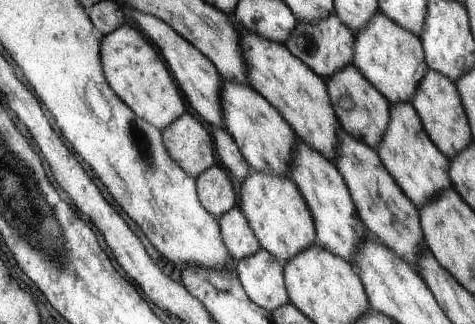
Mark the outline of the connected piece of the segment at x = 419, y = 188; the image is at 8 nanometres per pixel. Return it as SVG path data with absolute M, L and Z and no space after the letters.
M389 102L389 113L391 122L388 132L376 149L377 153L388 173L395 178L399 188L407 194L407 197L416 206L426 207L439 193L454 188L452 177L448 172L451 163L446 154L428 136L419 114L410 102L395 104Z

